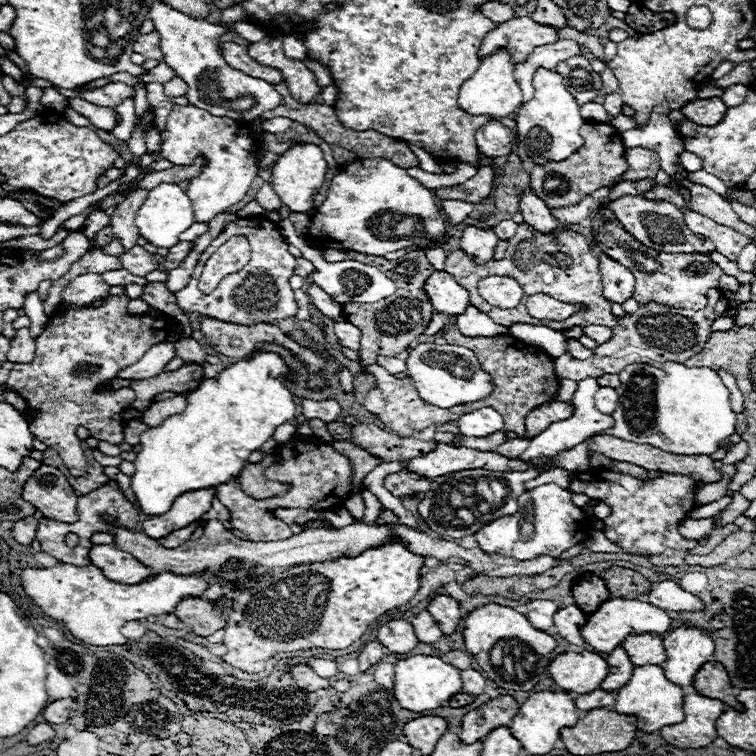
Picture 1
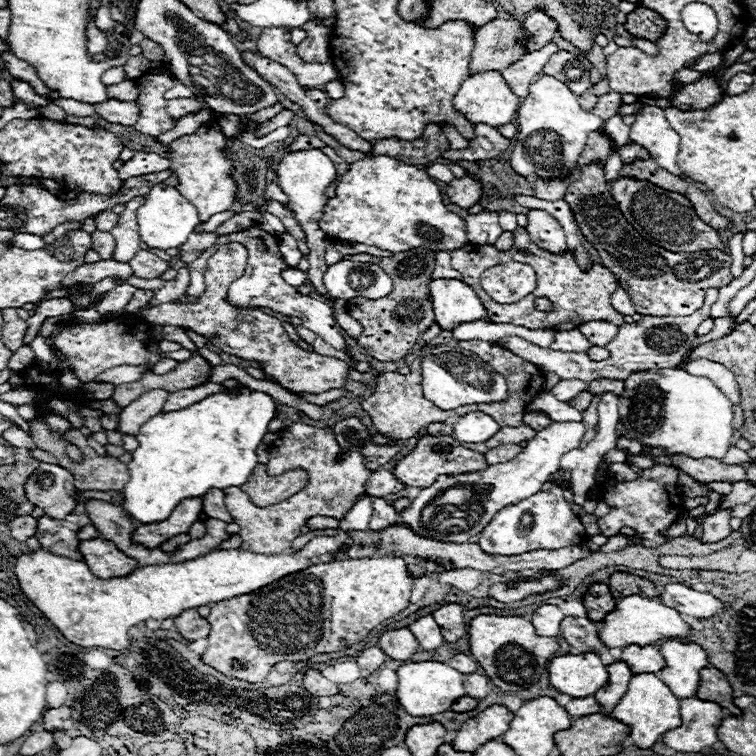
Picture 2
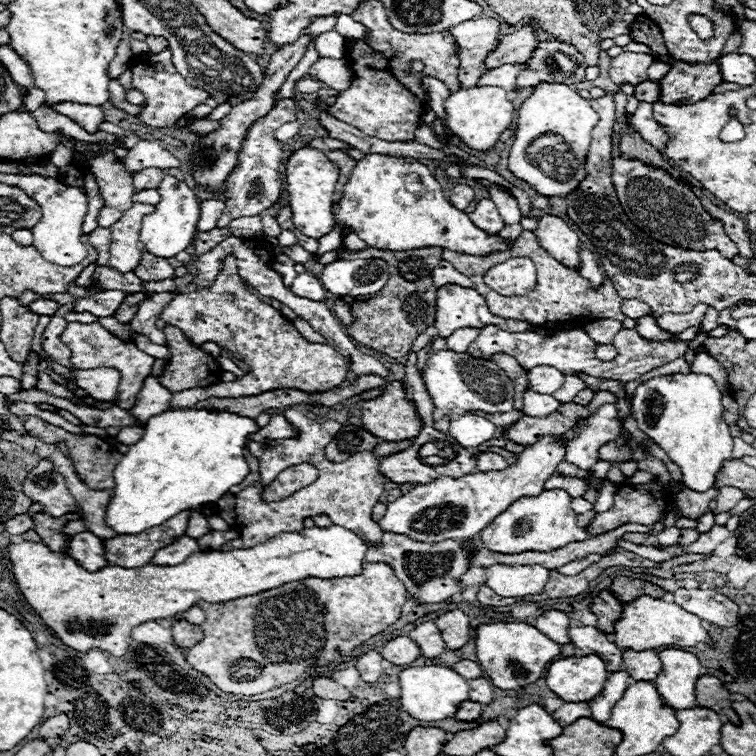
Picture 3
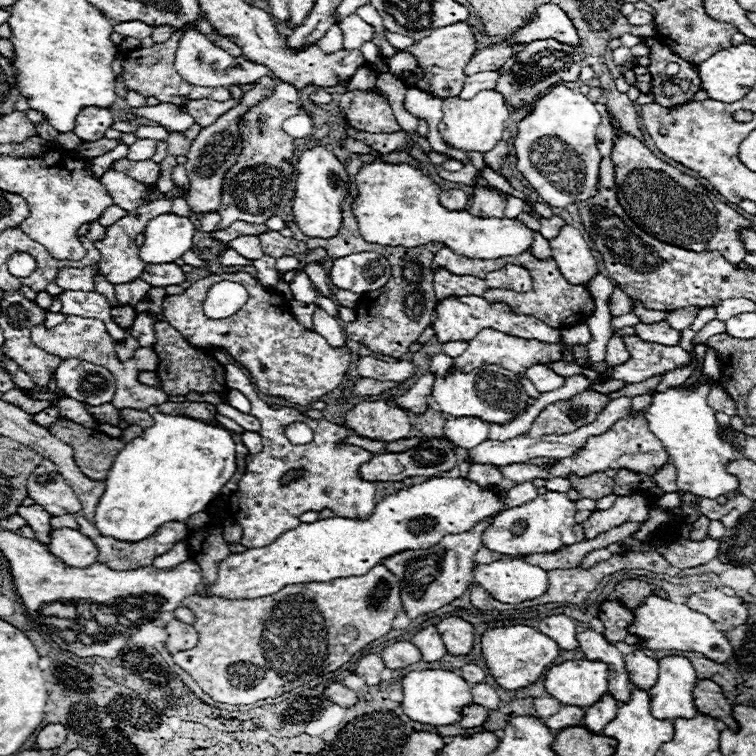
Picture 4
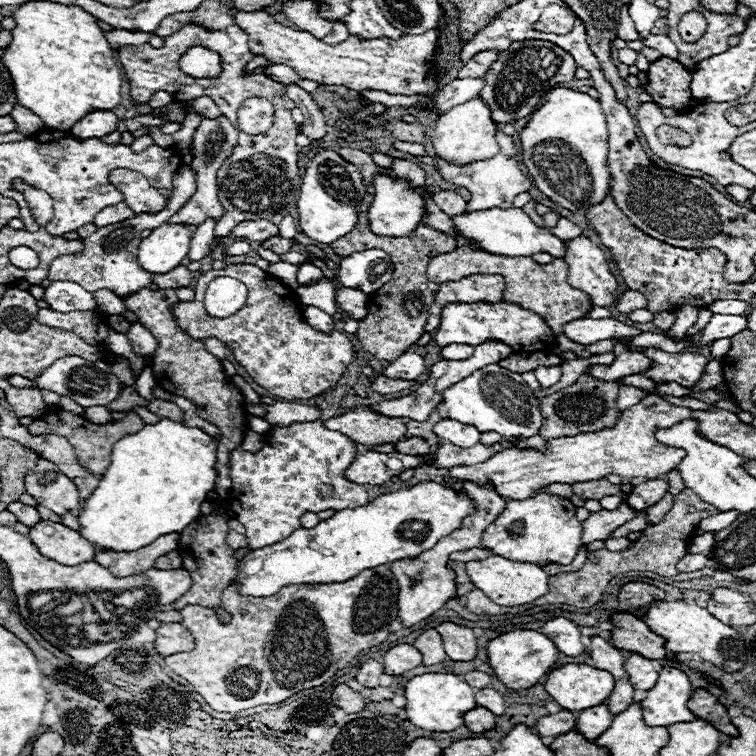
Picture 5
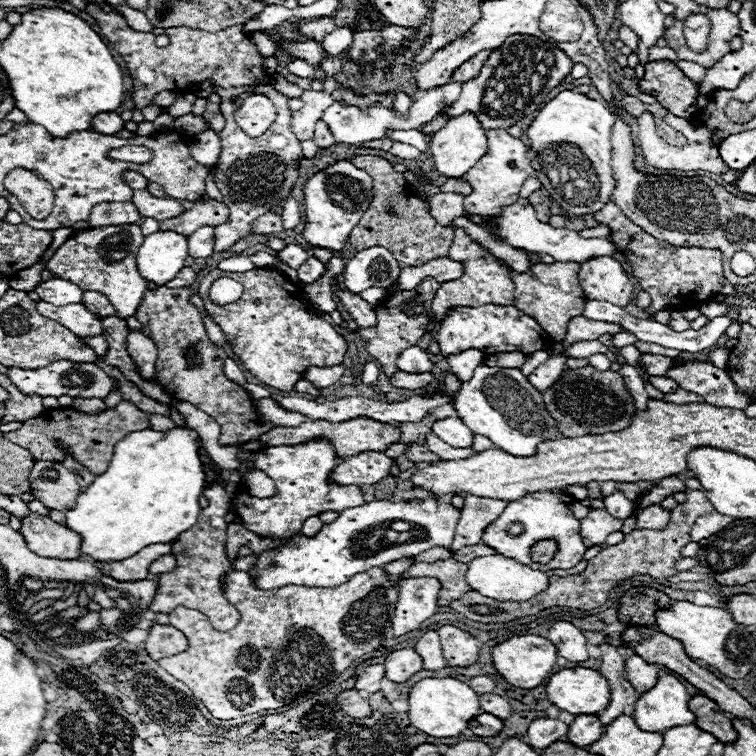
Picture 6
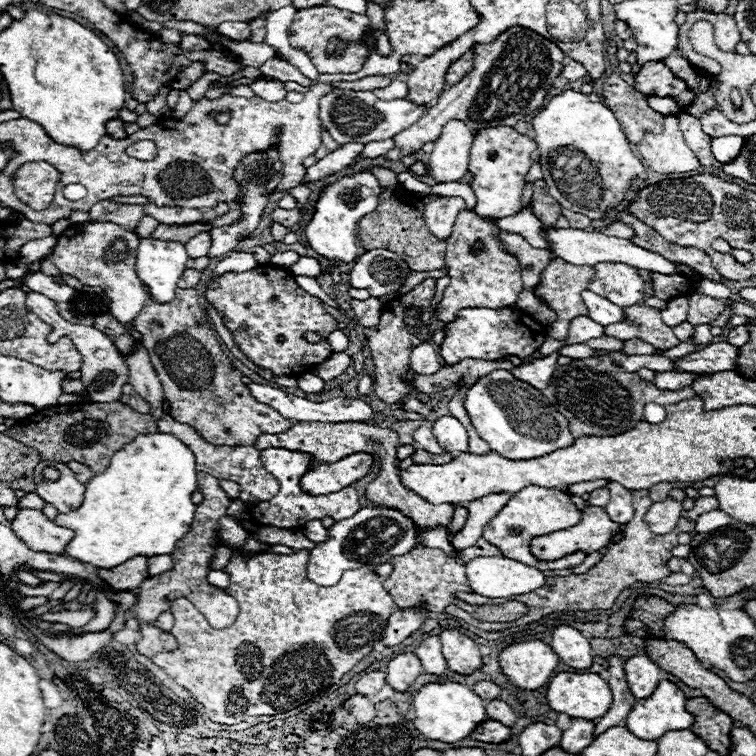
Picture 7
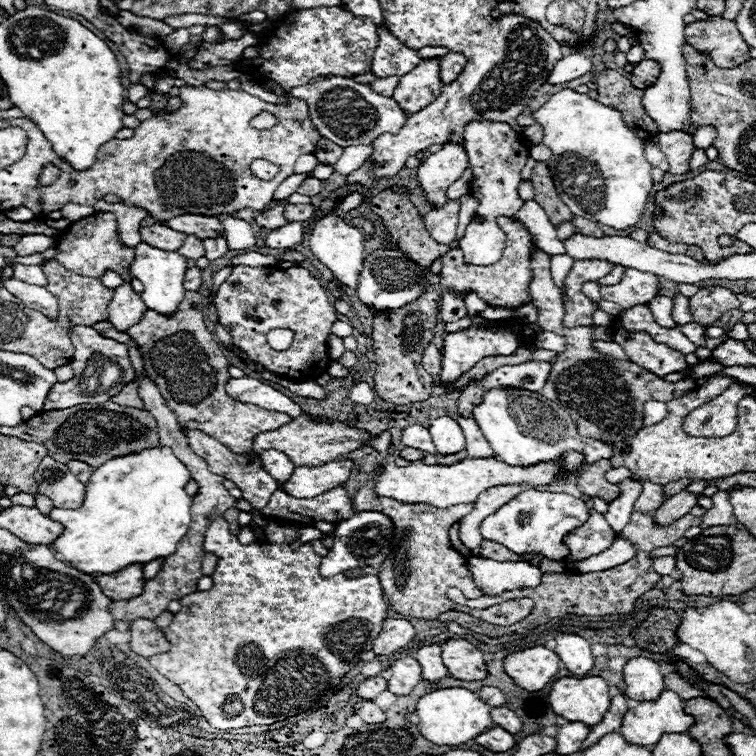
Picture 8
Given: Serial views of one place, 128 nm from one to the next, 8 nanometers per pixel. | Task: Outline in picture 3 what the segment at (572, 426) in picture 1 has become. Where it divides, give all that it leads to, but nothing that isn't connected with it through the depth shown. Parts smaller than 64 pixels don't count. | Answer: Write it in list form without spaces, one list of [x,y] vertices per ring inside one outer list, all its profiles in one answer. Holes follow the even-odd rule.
[[[544,436],[518,454],[516,462],[500,472],[474,472],[462,478],[438,478],[430,484],[414,486],[408,494],[388,504],[380,528],[406,534],[412,540],[436,544],[442,540],[470,540],[478,536],[500,512],[522,496],[538,496],[544,482],[556,472],[566,456],[566,446],[556,436]]]

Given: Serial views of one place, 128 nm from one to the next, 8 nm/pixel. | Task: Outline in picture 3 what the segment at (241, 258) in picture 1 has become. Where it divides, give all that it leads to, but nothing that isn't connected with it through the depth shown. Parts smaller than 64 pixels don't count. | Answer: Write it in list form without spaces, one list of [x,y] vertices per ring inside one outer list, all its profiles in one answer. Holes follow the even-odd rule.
[[[236,256],[224,258],[224,270],[218,274],[210,288],[200,288],[190,294],[176,294],[164,308],[160,320],[178,326],[184,336],[196,346],[216,342],[220,348],[234,354],[234,358],[250,366],[250,376],[228,382],[228,396],[256,396],[268,390],[292,388],[304,392],[324,392],[338,388],[348,374],[348,362],[328,344],[312,344],[292,326],[290,320],[280,316],[272,306],[254,296],[238,272],[226,272],[226,266],[236,264]]]

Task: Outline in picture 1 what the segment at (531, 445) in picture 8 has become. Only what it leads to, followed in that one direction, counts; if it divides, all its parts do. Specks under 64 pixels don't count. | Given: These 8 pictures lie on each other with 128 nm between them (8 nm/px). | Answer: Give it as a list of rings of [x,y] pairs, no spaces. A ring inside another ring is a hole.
[[[426,342],[426,344],[418,344],[416,348],[410,348],[406,358],[406,372],[412,378],[420,398],[440,408],[474,402],[474,400],[486,398],[492,392],[490,376],[482,372],[476,354],[468,348],[454,346],[454,344]]]

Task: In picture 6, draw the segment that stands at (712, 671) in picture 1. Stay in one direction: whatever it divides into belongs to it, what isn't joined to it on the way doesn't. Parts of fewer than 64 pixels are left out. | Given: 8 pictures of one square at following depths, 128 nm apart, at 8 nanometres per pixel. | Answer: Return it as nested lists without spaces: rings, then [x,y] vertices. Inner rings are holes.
[[[694,696],[688,702],[688,708],[694,712],[696,720],[694,724],[698,728],[702,728],[704,732],[710,732],[716,736],[718,742],[734,742],[736,740],[736,730],[732,728],[730,718],[718,708],[718,704],[714,700],[710,700],[708,696]]]

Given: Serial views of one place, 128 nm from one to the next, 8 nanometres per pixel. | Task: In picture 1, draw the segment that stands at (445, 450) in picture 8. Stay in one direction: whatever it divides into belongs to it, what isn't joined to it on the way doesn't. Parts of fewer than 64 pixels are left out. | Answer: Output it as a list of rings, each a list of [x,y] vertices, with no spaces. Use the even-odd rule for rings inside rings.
[[[480,408],[470,414],[464,414],[458,420],[458,428],[460,428],[462,436],[484,438],[484,436],[490,436],[498,430],[504,430],[504,418],[494,408]]]

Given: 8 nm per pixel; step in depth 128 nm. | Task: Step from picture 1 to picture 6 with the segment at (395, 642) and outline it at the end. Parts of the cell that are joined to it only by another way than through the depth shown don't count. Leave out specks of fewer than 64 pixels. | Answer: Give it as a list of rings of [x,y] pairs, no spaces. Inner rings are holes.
[[[414,648],[394,650],[386,656],[384,668],[386,668],[386,678],[388,680],[406,682],[412,674],[422,670],[422,658],[418,656],[418,652],[414,652]]]

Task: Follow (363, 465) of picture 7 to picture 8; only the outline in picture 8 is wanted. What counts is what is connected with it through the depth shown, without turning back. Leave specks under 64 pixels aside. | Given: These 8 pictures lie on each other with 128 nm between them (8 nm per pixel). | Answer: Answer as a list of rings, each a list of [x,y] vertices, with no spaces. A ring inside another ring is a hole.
[[[334,460],[322,466],[298,466],[282,490],[296,498],[314,498],[342,486],[350,478],[352,468],[352,460]]]

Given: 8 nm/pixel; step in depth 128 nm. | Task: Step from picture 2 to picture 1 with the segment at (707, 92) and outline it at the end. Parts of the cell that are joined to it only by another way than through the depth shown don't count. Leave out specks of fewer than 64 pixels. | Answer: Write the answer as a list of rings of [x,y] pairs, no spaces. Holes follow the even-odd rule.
[[[710,98],[710,100],[694,100],[690,104],[686,104],[680,110],[688,120],[696,122],[696,124],[704,124],[704,126],[712,126],[712,124],[720,124],[726,106],[720,98]]]

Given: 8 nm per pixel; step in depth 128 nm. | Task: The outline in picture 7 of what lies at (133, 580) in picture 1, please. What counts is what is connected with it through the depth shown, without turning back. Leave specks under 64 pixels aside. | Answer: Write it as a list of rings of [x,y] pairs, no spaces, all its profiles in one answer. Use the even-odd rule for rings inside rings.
[[[20,508],[18,516],[10,526],[16,532],[16,536],[20,536],[34,552],[64,554],[64,548],[74,536],[70,528],[56,526],[40,510],[32,508]]]

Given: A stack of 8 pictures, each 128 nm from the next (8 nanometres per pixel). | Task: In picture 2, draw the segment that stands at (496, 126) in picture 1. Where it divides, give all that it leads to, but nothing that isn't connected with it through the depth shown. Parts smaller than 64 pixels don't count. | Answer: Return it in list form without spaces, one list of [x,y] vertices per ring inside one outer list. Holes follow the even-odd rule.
[[[478,124],[476,136],[466,150],[446,150],[442,154],[442,158],[454,160],[454,162],[458,162],[458,160],[470,160],[470,162],[490,160],[490,158],[498,158],[510,146],[512,146],[512,140],[504,138],[498,128],[492,128],[488,124]]]

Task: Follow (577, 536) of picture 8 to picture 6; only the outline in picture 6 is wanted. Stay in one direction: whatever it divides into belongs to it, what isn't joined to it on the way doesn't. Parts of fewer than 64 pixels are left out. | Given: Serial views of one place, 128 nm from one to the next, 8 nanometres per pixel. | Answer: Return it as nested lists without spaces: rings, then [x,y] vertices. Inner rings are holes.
[[[590,510],[586,518],[582,518],[582,540],[586,546],[604,544],[604,540],[612,532],[622,530],[624,520],[610,516],[606,510]],[[540,540],[540,542],[534,544],[532,550],[530,550],[532,560],[542,562],[542,564],[546,564],[548,560],[552,560],[554,554],[556,554],[556,544],[554,544],[554,540]]]

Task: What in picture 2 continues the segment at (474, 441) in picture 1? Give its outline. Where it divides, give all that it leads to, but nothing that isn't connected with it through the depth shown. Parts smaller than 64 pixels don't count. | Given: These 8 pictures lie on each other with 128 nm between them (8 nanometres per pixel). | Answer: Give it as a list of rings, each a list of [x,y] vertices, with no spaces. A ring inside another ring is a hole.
[[[522,424],[520,428],[504,426],[504,428],[500,428],[500,432],[496,432],[496,436],[486,440],[484,446],[486,446],[486,450],[492,450],[492,448],[496,448],[500,444],[520,444],[524,440],[532,440],[534,436],[536,436],[536,432],[526,424]]]

